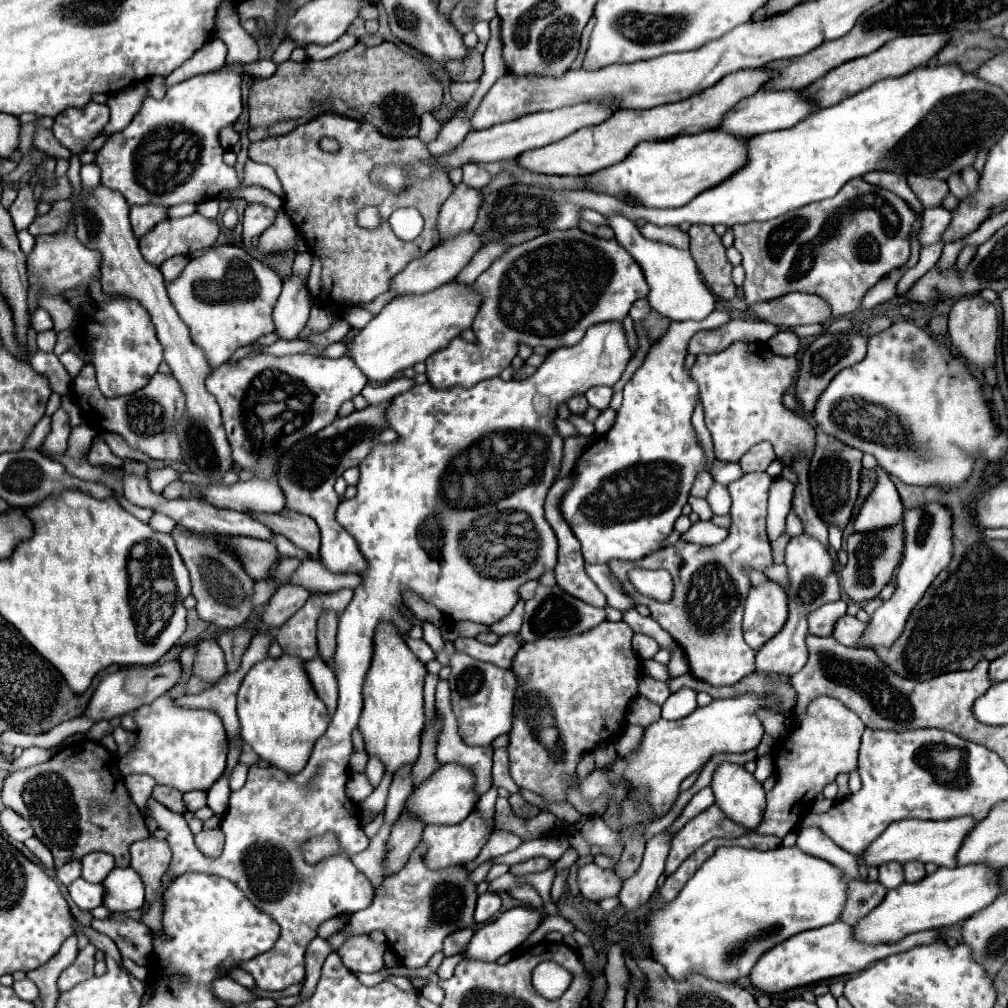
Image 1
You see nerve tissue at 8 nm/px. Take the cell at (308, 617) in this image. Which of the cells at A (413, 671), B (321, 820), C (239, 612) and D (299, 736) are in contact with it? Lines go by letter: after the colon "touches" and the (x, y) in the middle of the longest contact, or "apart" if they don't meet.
A: apart
B: touches (349, 602)
C: apart
D: touches (293, 655)

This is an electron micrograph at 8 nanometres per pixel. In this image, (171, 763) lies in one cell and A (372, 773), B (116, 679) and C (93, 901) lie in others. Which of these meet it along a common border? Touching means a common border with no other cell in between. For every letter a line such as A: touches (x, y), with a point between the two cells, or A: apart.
A: apart
B: touches (150, 702)
C: apart

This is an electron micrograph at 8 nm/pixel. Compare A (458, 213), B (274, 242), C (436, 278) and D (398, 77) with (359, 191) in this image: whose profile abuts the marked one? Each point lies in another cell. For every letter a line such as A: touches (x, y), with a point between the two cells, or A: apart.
A: touches (439, 213)
B: touches (290, 219)
C: touches (424, 254)
D: touches (343, 116)

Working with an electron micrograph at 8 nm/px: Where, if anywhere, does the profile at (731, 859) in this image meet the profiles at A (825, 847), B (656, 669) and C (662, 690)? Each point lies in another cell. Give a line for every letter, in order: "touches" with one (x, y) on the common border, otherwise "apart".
A: touches (825, 860)
B: apart
C: apart

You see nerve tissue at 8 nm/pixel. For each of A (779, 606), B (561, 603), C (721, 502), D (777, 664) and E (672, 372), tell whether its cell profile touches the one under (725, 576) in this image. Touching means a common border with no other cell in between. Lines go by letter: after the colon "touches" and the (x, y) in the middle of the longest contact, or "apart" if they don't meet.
A: touches (742, 622)
B: apart
C: touches (730, 499)
D: touches (754, 661)
E: touches (634, 561)

